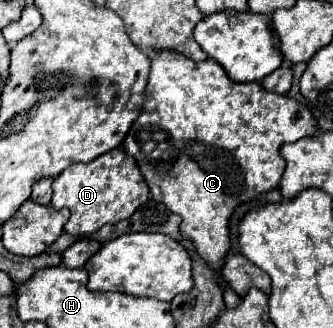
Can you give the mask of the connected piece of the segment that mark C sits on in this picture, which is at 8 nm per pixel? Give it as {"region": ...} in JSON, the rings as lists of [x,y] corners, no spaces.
{"region":[[[156,49],[154,51],[154,57],[150,61],[150,77],[148,77],[148,85],[146,85],[146,93],[144,93],[144,105],[142,105],[142,111],[138,115],[138,119],[132,123],[122,147],[124,151],[134,157],[140,165],[140,171],[150,187],[150,195],[154,201],[158,203],[164,203],[172,213],[180,215],[182,217],[182,223],[180,223],[180,231],[192,239],[196,251],[208,261],[208,265],[216,271],[218,279],[220,279],[220,285],[224,285],[224,279],[220,277],[220,267],[222,267],[222,261],[228,253],[228,247],[230,247],[230,241],[228,241],[228,219],[230,219],[230,213],[234,211],[236,205],[264,193],[264,191],[270,191],[274,187],[278,187],[280,183],[280,177],[282,177],[282,171],[284,171],[284,159],[280,157],[280,145],[282,143],[288,143],[288,141],[296,141],[300,137],[306,137],[306,135],[316,135],[316,123],[314,123],[314,117],[312,113],[308,111],[306,105],[298,103],[296,99],[292,97],[286,97],[286,95],[278,95],[278,93],[272,93],[272,91],[266,91],[260,83],[252,81],[252,83],[234,83],[232,79],[228,79],[226,71],[222,69],[220,63],[216,63],[214,59],[206,59],[206,61],[192,61],[190,57],[178,53],[178,51],[168,51],[168,49]]]}

